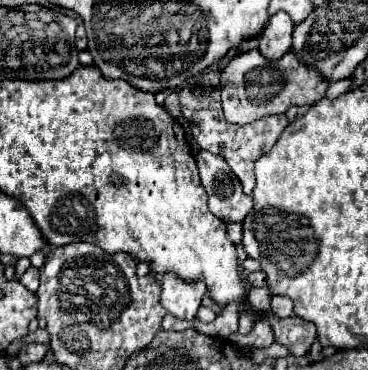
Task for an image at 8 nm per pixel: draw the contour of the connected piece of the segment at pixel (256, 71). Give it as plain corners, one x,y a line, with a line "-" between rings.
251,49
235,57
221,73
223,113
231,123
251,123
267,115
285,113
291,105
303,107
321,101
331,83
317,71
307,67
293,51
285,53
277,61
265,59
259,49

